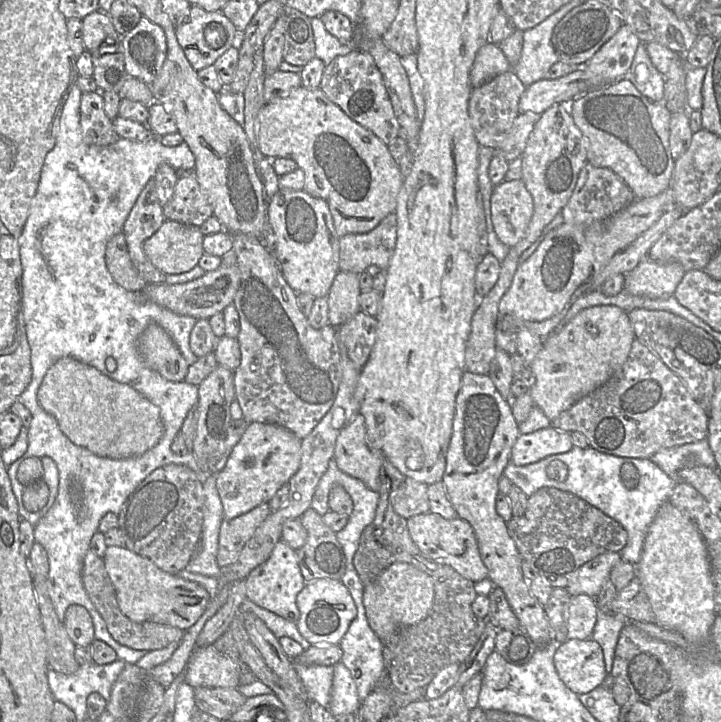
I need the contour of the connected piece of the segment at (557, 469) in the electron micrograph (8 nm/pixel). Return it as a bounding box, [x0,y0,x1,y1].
[503,446,677,566]

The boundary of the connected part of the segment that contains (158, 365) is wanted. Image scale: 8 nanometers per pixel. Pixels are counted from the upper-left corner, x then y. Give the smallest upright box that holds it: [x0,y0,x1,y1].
[138,324,189,382]

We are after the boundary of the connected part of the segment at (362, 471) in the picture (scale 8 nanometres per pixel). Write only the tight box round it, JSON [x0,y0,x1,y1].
[334,414,383,492]

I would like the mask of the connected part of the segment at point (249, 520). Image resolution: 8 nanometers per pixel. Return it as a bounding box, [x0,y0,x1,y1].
[216,503,271,569]

